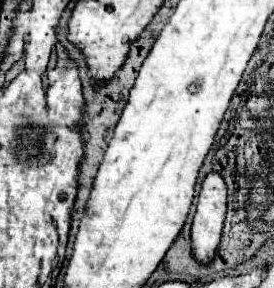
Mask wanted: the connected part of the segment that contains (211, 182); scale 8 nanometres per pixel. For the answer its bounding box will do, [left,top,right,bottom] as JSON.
[192,173,226,265]

